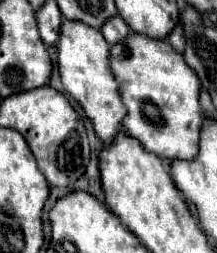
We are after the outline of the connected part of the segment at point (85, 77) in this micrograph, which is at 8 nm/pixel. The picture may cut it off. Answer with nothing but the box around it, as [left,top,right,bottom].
[55,20,125,142]

